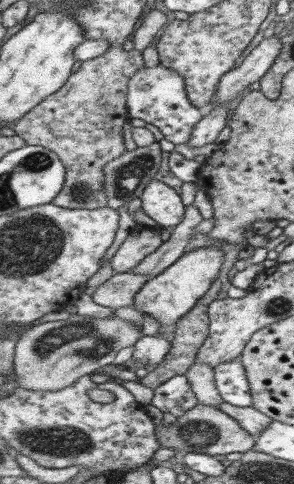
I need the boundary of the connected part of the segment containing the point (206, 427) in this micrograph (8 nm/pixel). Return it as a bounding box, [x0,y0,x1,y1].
[146,404,254,455]

